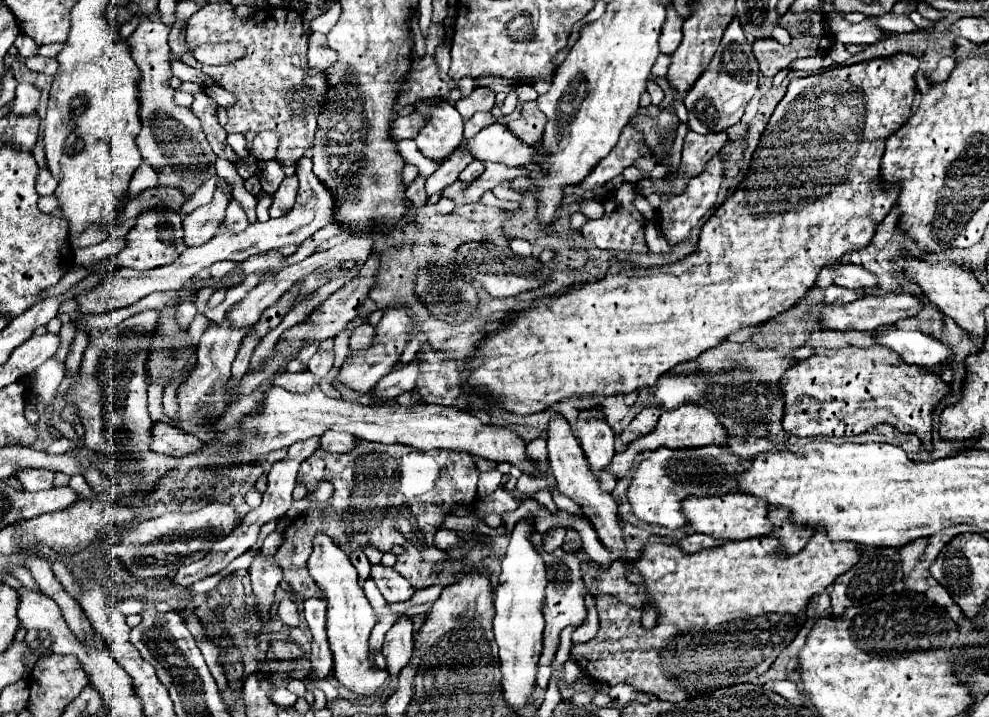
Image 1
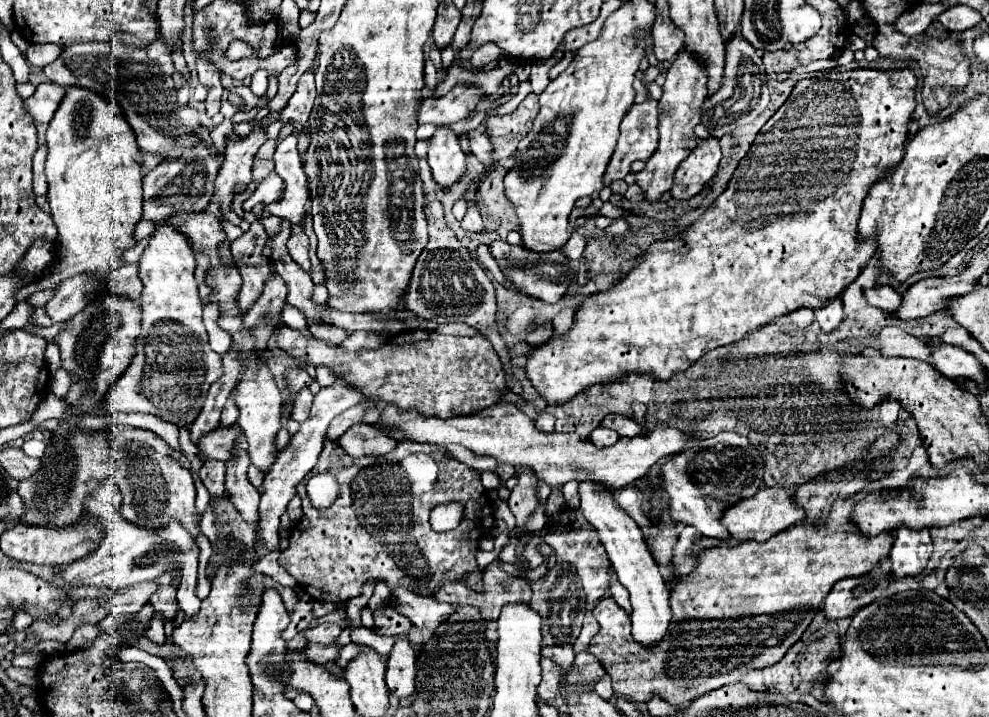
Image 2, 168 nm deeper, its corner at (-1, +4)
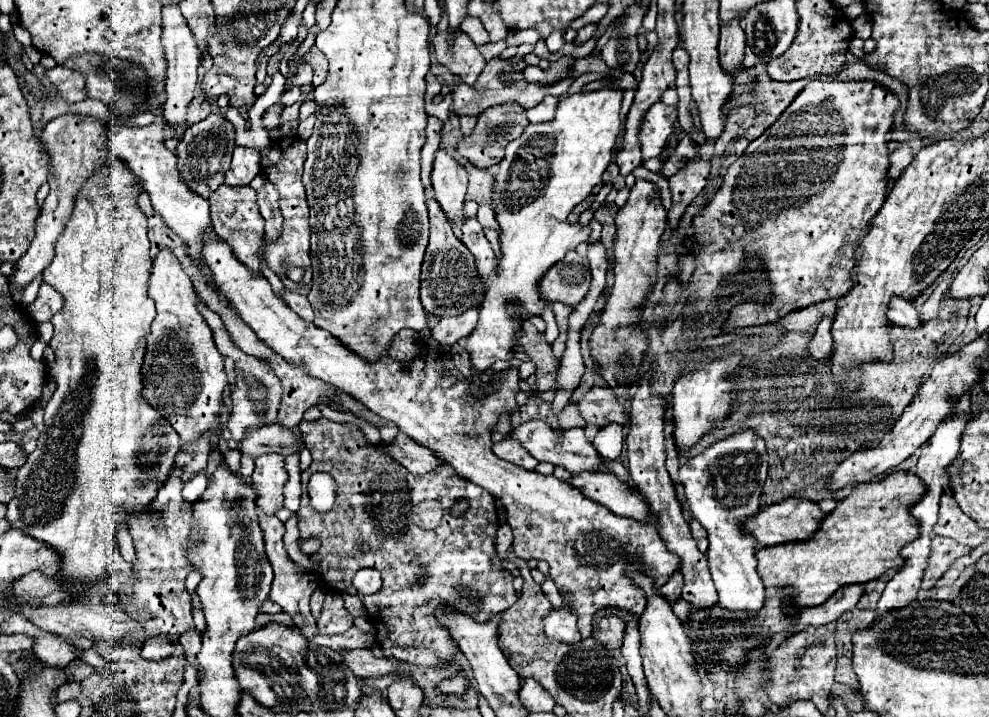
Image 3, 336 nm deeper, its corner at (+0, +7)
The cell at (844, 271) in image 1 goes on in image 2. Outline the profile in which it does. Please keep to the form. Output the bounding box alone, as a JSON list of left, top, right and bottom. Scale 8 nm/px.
[865,285,901,315]

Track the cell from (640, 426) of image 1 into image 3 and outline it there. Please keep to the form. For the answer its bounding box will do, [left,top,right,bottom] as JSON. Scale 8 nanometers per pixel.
[578,382,628,428]

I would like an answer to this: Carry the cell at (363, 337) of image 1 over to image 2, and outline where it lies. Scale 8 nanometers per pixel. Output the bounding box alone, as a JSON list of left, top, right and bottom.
[307,319,347,345]

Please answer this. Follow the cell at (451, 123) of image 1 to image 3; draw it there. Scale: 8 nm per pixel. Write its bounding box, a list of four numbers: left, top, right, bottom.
[432,148,468,224]

